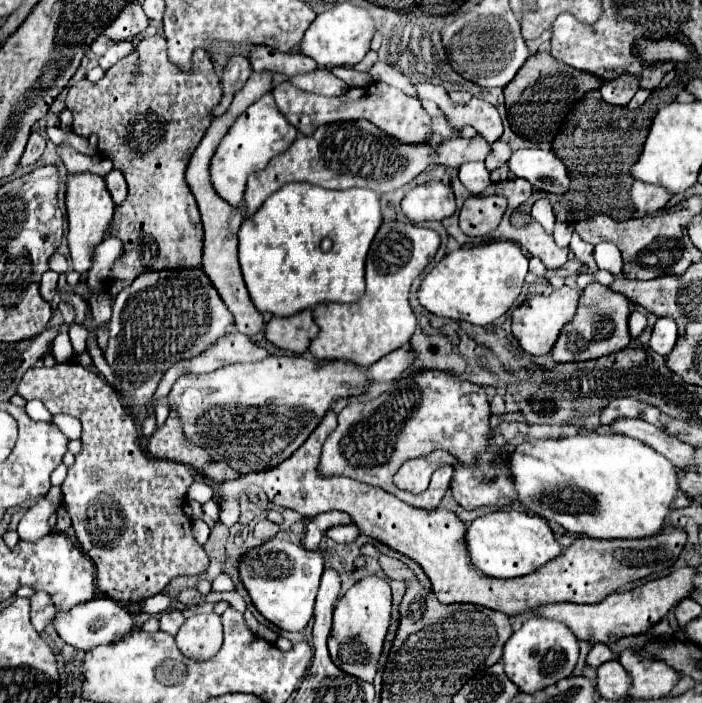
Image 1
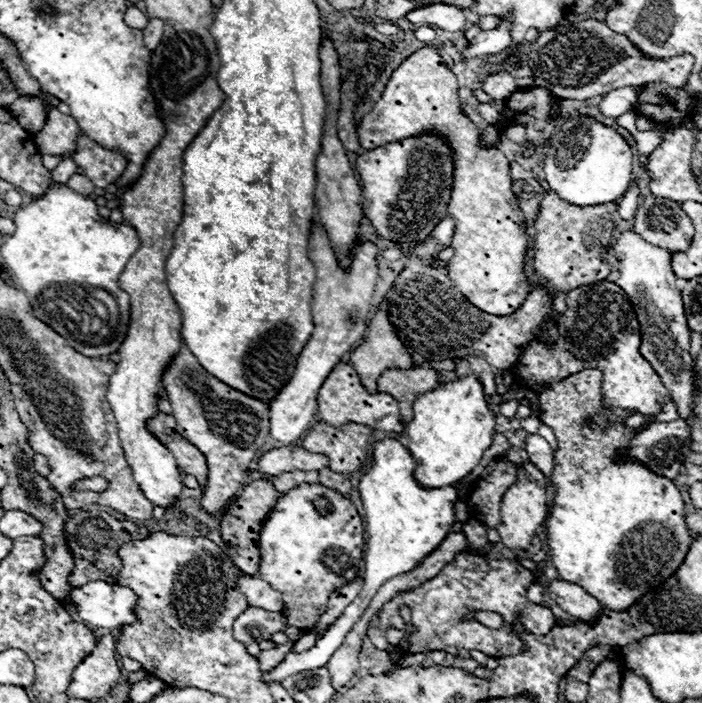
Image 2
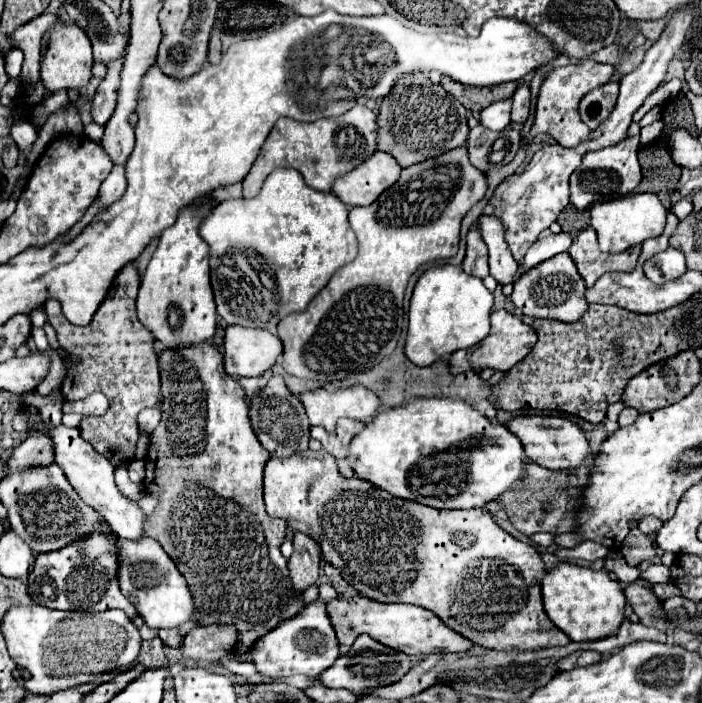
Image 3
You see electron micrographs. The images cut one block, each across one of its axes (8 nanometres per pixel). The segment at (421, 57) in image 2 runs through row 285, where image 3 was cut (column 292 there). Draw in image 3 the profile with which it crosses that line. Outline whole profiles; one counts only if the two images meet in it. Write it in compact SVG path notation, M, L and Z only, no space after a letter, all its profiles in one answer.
M310 448L304 450L304 452L292 454L288 458L270 458L266 462L266 468L264 468L264 502L266 502L266 512L270 516L284 518L292 530L308 534L320 546L322 558L328 564L336 566L342 574L342 578L366 598L372 598L376 602L408 602L408 604L428 608L436 616L440 616L440 620L444 620L444 624L448 624L458 634L466 636L468 640L472 640L478 646L492 648L492 650L506 650L506 652L508 650L518 650L518 652L524 652L524 650L536 650L536 648L546 648L546 646L566 646L566 644L570 644L570 638L560 628L556 628L544 612L542 598L540 598L540 580L542 580L542 574L544 574L544 562L542 562L540 554L536 552L536 548L530 542L522 542L522 540L514 538L512 534L508 534L506 530L502 530L496 524L494 516L486 508L482 508L482 510L480 508L476 508L476 510L438 510L438 508L418 504L418 502L392 498L388 492L378 490L368 480L344 478L338 472L336 458L332 454L328 454L326 450L316 452L316 450L310 450Z

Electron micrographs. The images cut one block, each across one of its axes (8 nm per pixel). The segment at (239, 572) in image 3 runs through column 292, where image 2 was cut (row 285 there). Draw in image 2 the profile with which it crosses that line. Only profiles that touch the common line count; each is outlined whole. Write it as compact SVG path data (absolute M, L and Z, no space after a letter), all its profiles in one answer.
M598 282L566 294L568 310L558 318L558 338L554 344L532 342L512 368L528 388L542 388L552 380L572 376L578 370L598 368L604 372L604 404L610 408L630 408L640 414L656 416L672 400L670 392L654 372L650 362L640 356L638 318L614 282Z

